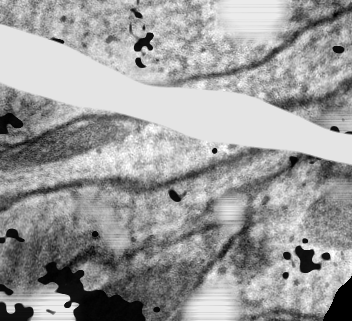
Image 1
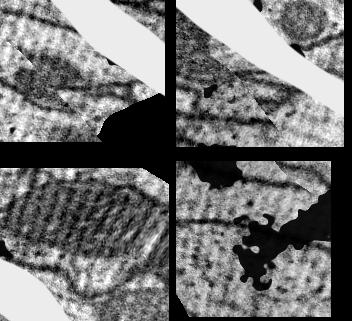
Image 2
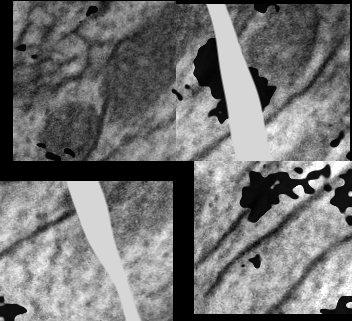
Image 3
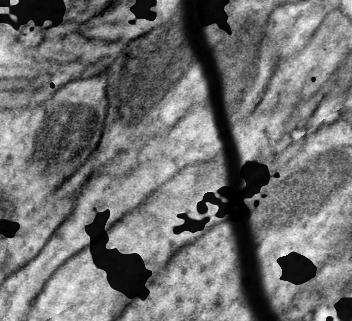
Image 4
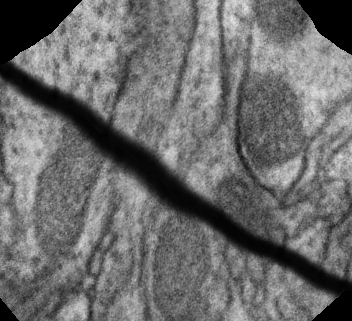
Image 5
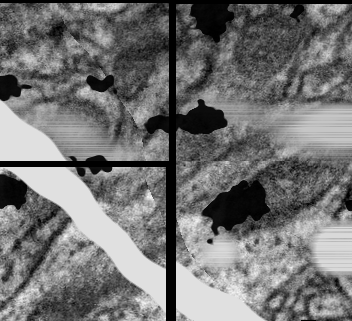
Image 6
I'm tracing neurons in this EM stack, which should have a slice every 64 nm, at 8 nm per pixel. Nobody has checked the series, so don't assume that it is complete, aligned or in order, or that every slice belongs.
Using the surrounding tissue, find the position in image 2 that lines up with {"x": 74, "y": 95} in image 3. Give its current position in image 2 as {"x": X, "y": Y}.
{"x": 332, "y": 2}

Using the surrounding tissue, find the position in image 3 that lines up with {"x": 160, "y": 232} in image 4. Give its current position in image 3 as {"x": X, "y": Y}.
{"x": 327, "y": 227}

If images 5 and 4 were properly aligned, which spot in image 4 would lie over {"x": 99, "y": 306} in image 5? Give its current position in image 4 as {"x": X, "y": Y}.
{"x": 302, "y": 110}

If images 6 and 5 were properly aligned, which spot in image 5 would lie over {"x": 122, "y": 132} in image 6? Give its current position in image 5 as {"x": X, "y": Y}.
{"x": 238, "y": 162}

